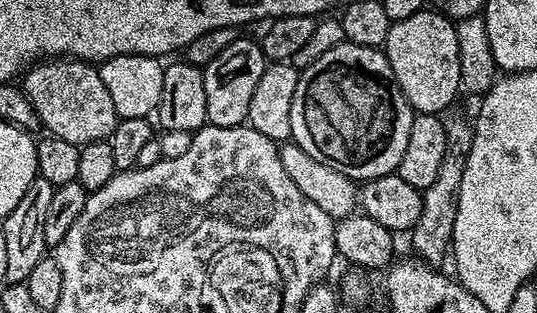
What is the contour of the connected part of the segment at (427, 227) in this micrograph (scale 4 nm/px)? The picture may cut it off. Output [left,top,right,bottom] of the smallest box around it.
[408,110,474,266]

